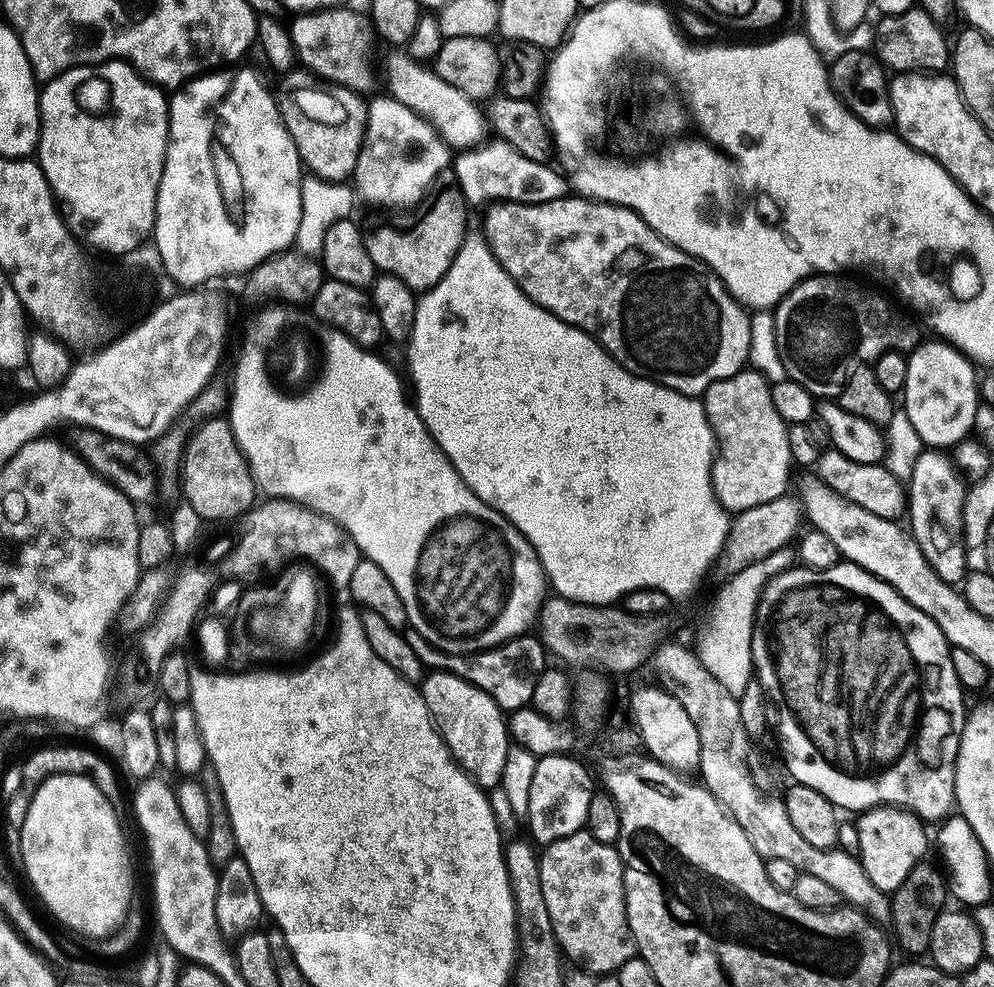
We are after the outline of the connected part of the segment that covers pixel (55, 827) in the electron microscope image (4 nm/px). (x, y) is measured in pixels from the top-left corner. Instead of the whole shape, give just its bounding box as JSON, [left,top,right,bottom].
[18,775,132,938]

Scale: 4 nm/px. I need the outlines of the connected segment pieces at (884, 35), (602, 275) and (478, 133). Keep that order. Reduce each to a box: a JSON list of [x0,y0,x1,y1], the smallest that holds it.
[[874,6,950,74],[483,198,750,397],[384,50,486,150]]

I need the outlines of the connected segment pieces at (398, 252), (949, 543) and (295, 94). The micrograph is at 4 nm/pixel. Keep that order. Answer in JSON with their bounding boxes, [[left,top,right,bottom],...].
[[363,187,468,294],[906,450,969,586],[278,70,368,181]]

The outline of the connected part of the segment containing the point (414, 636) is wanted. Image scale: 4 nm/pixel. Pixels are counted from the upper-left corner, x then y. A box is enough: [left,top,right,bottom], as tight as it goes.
[407,631,546,714]

